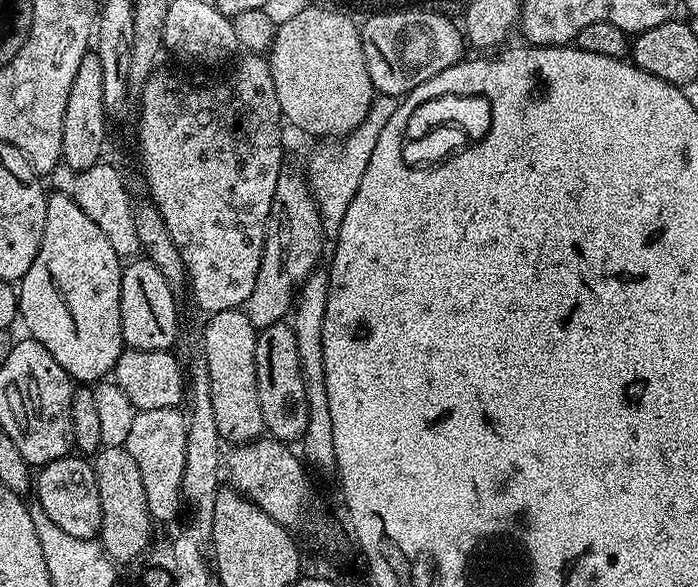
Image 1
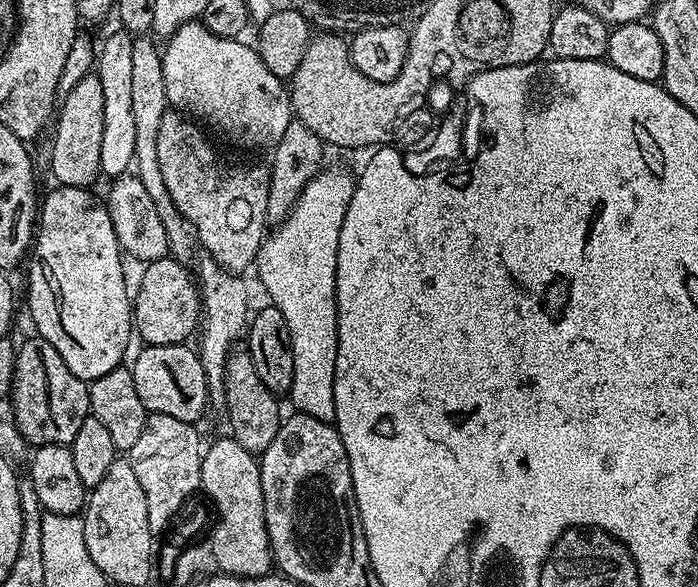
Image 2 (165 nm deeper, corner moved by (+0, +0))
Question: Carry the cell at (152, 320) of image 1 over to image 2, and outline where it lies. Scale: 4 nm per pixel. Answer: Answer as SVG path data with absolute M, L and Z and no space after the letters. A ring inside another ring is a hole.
M166 255L161 260L153 260L151 262L145 263L143 265L144 273L140 276L140 285L135 285L134 288L134 303L132 305L132 318L134 321L134 332L137 337L141 336L144 339L143 343L145 345L150 344L183 344L189 338L188 335L195 333L198 328L198 321L201 319L202 316L202 301L200 299L200 290L197 284L197 281L194 279L193 273L192 276L190 273L187 272L188 268L185 267L183 263L172 258L170 255Z

